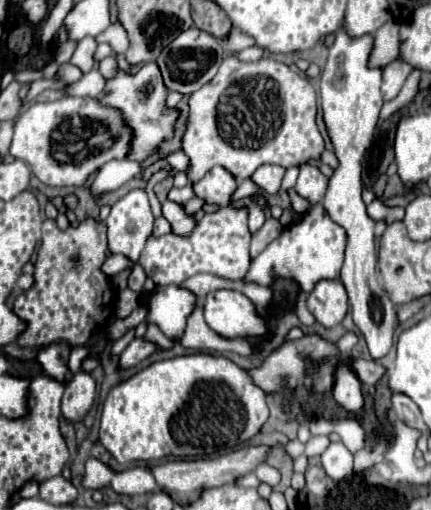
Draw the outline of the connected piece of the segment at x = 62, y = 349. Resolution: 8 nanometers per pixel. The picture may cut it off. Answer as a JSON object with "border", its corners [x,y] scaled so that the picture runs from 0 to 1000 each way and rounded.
{"border":[[[121,675],[102,686],[93,686],[88,694],[88,706],[102,722],[102,733],[130,741],[130,745],[144,745],[144,749],[158,749],[167,741],[167,733],[158,729],[158,718],[153,718],[153,706],[158,706],[158,694],[162,694],[162,678],[158,675]]]}

